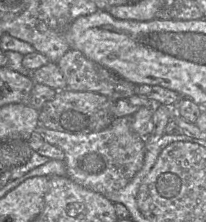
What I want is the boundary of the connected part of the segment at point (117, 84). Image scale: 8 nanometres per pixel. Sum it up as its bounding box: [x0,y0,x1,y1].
[57,49,136,101]

